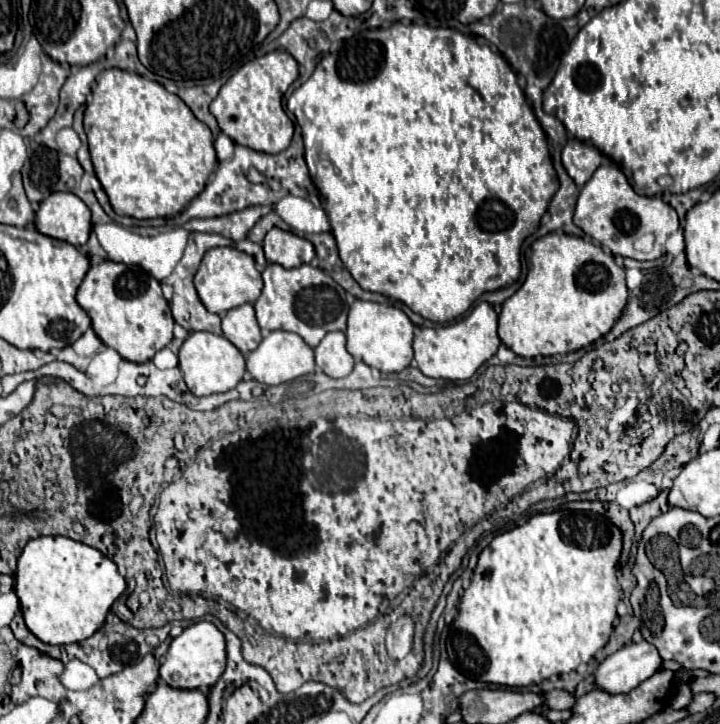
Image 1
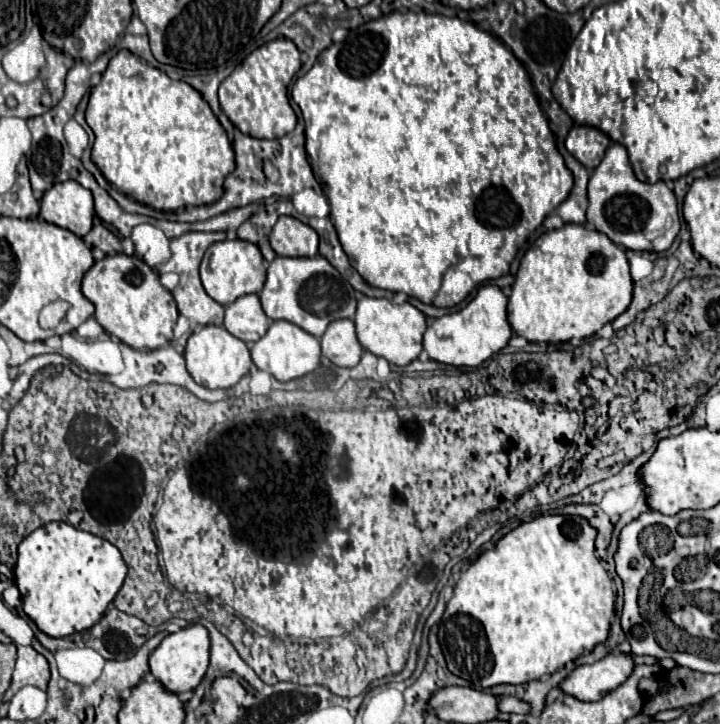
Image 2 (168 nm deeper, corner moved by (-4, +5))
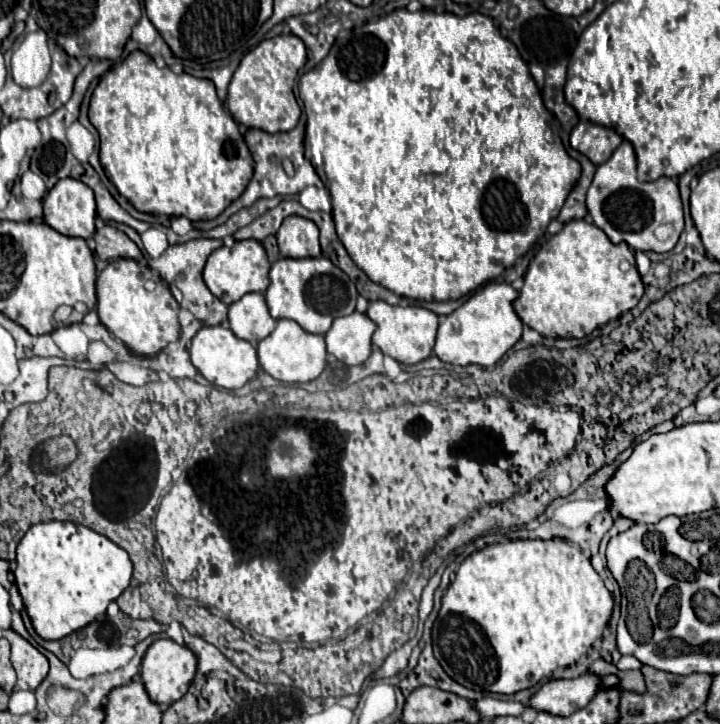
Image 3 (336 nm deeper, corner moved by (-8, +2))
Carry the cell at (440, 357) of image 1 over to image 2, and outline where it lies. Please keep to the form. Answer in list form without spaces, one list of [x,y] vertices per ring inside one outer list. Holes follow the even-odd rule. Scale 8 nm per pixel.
[[[482,285],[462,309],[432,319],[424,333],[424,349],[430,359],[456,367],[480,367],[492,355],[500,353],[512,337],[512,327],[506,319],[506,303],[508,299],[498,285]]]

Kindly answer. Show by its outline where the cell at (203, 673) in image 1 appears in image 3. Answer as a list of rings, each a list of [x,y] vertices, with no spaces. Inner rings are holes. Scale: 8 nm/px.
[[[162,638],[162,640],[156,640],[146,650],[146,654],[142,658],[140,676],[144,680],[144,686],[150,694],[150,698],[156,704],[160,704],[162,708],[168,708],[170,704],[174,704],[188,692],[188,688],[194,680],[196,666],[198,666],[198,656],[194,656],[194,652],[190,652],[190,648],[186,648],[186,644],[176,644],[170,638]]]

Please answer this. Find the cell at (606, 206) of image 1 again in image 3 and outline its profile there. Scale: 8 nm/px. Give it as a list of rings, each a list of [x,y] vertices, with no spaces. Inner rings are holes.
[[[624,140],[614,150],[610,160],[598,166],[586,196],[586,206],[588,206],[588,214],[592,216],[592,222],[606,232],[612,244],[626,242],[632,250],[670,252],[676,244],[664,244],[656,240],[654,230],[660,224],[674,224],[674,228],[678,230],[678,238],[680,238],[680,232],[684,230],[683,205],[680,202],[676,182],[664,176],[654,182],[640,182],[636,178],[634,148],[628,140]]]

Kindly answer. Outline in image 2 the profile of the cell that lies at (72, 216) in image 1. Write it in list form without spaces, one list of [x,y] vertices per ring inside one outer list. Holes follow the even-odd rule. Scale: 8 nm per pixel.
[[[76,181],[54,183],[40,199],[40,217],[52,225],[84,237],[92,229],[92,193]]]

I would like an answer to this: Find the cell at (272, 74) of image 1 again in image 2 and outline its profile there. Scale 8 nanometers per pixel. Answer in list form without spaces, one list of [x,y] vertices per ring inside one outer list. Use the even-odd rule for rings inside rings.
[[[274,39],[254,49],[220,85],[218,97],[228,119],[246,135],[258,139],[278,139],[296,125],[296,113],[290,107],[288,87],[300,69],[300,51],[290,39]]]

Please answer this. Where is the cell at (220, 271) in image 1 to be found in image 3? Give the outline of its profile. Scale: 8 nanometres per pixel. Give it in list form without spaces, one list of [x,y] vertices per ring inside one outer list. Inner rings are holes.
[[[240,240],[234,242],[234,246],[222,246],[208,256],[208,262],[204,266],[204,282],[218,300],[222,300],[224,304],[232,304],[248,292],[264,294],[270,284],[268,270],[270,262],[266,258],[264,246],[258,240]]]

